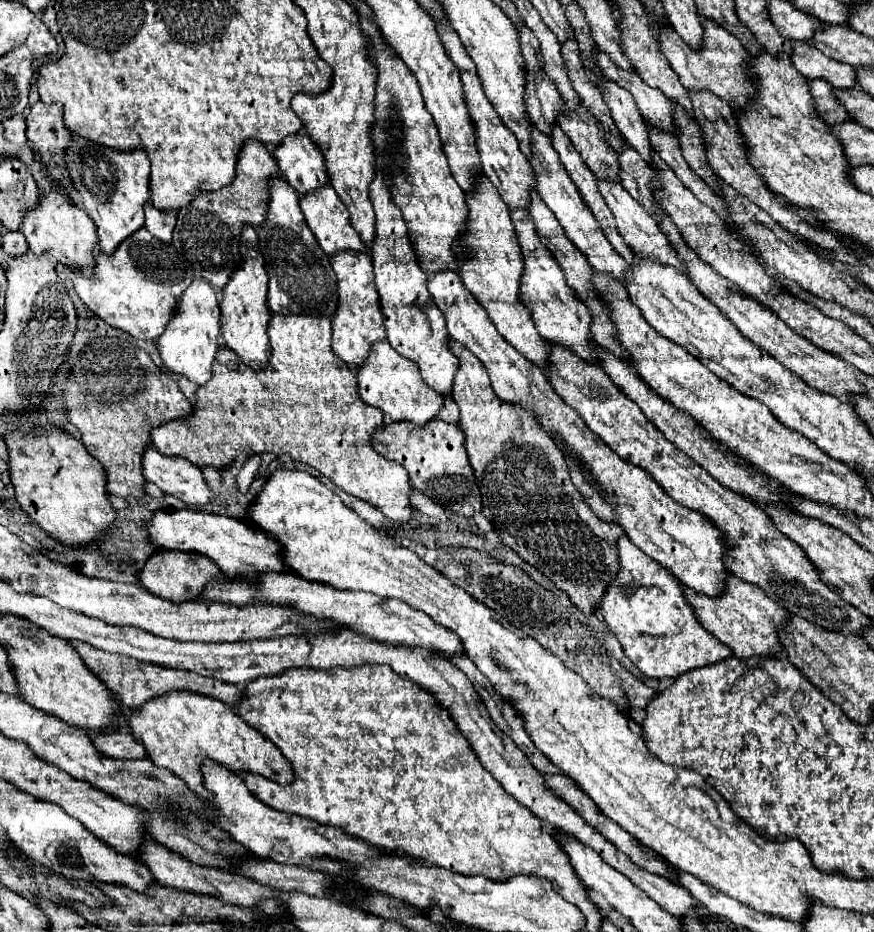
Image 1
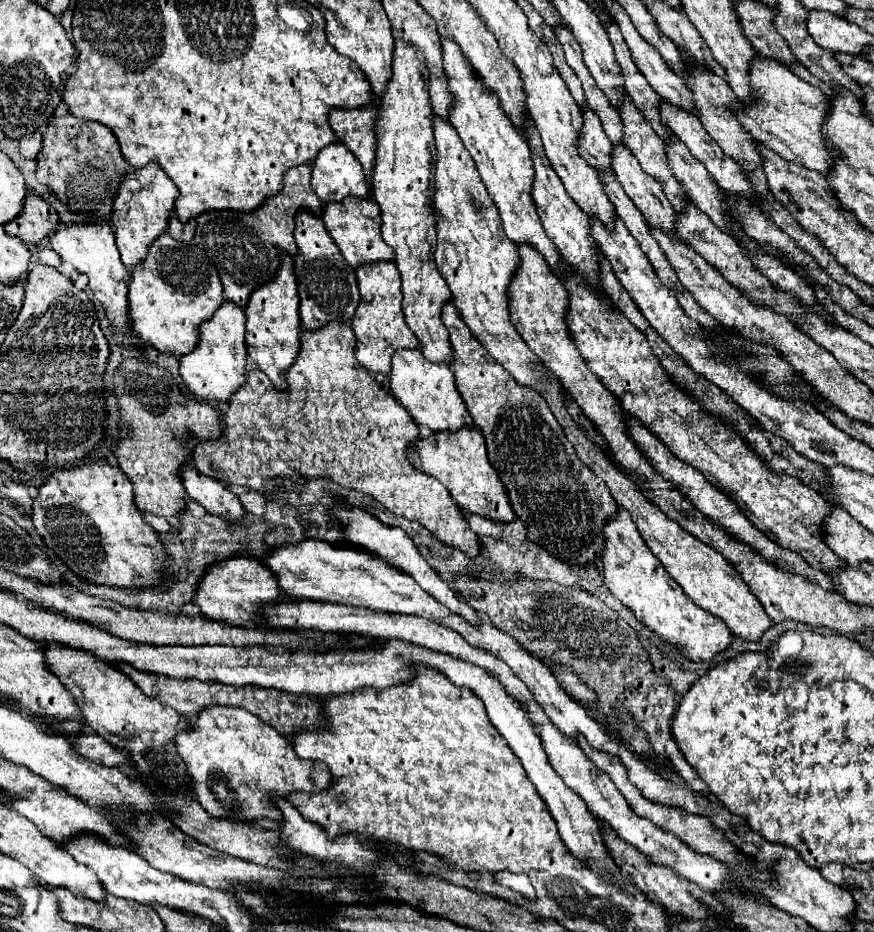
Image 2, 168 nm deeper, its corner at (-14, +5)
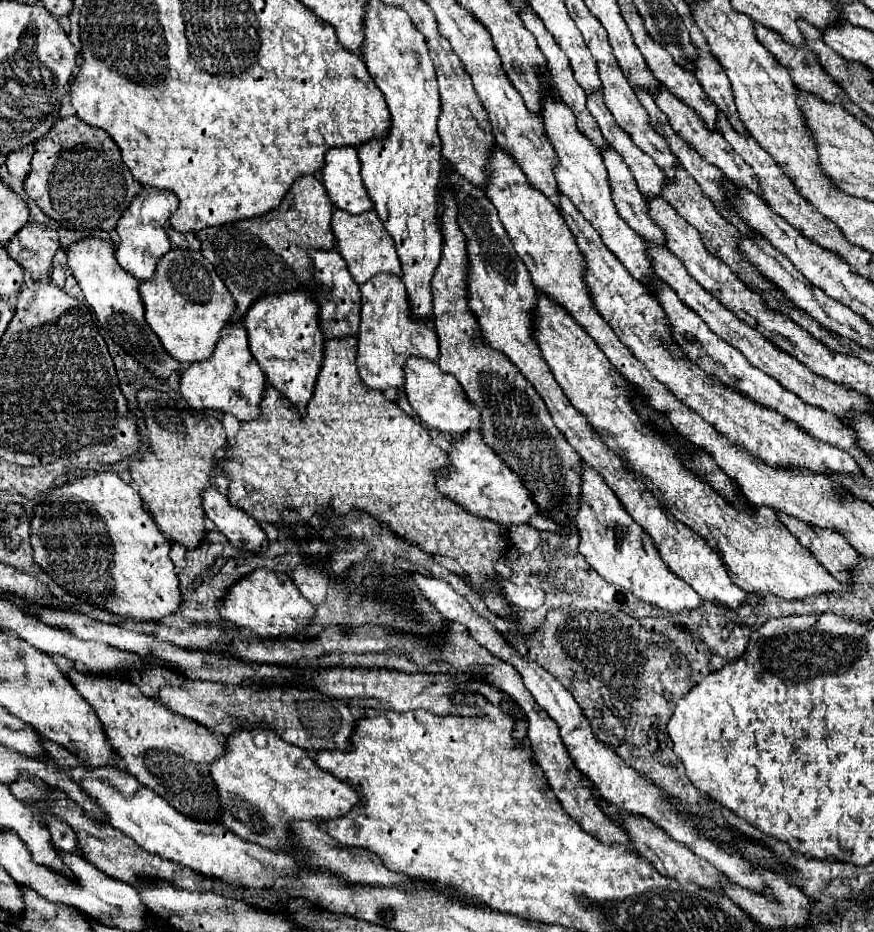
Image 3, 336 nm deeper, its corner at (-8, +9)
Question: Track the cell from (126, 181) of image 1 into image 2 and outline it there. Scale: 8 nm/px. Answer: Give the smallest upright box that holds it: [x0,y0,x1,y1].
[111,162,179,268]

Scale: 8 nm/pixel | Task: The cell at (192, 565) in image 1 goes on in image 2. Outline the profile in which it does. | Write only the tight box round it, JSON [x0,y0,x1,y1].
[193,556,283,626]

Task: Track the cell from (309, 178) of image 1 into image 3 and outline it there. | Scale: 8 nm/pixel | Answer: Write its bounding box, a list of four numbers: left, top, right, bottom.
[323,146,373,214]

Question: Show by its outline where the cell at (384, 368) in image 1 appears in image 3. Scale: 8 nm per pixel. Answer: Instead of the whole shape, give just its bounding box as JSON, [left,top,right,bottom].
[405,358,481,436]

